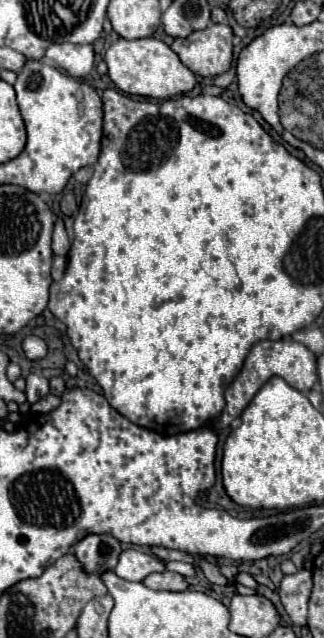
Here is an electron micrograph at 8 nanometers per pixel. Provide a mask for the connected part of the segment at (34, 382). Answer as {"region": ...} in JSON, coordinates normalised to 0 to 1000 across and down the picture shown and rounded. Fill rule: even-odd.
{"region":[[[93,585],[80,591],[80,622],[86,622],[86,632],[111,632],[148,613],[154,613],[154,607],[148,607],[148,594],[142,591],[123,591],[123,588],[105,588],[105,585]]]}

